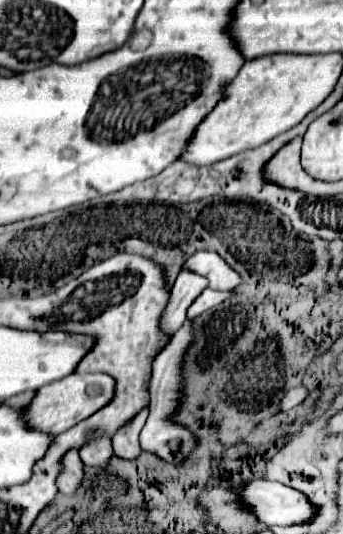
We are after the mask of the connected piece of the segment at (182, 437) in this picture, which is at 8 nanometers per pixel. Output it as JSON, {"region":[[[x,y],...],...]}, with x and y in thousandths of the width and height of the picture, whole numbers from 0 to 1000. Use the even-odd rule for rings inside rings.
{"region":[[[542,597],[531,616],[501,631],[501,639],[466,657],[466,665],[449,672],[443,680],[443,713],[437,713],[437,777],[431,788],[408,811],[408,833],[414,841],[472,856],[478,863],[496,863],[507,871],[525,871],[531,856],[548,852],[566,833],[571,822],[566,815],[554,815],[554,807],[519,792],[501,792],[501,770],[507,762],[525,758],[525,684],[531,684],[531,665],[542,661],[542,654],[560,646],[560,601]],[[507,856],[507,860],[501,860]]]}

